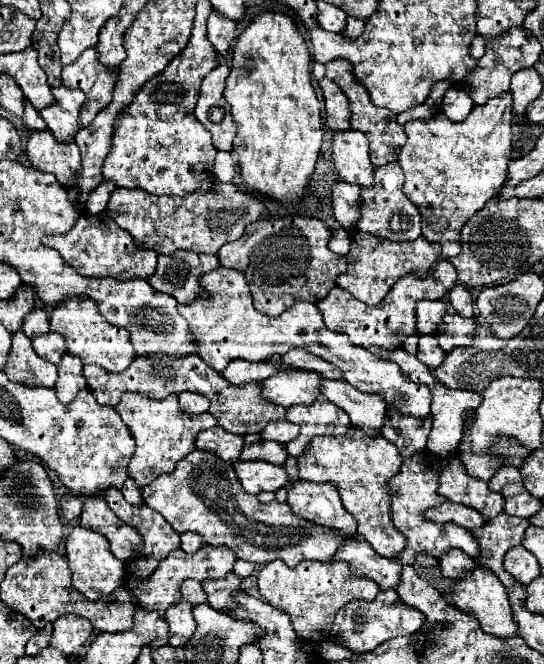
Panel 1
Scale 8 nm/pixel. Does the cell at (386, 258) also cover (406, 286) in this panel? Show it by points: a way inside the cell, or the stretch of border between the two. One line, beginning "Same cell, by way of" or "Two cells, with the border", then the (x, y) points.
Two cells, with the border (371, 305), (381, 303), (385, 295), (391, 290), (391, 287), (397, 282), (397, 279), (409, 273), (425, 278), (434, 262), (437, 261)

